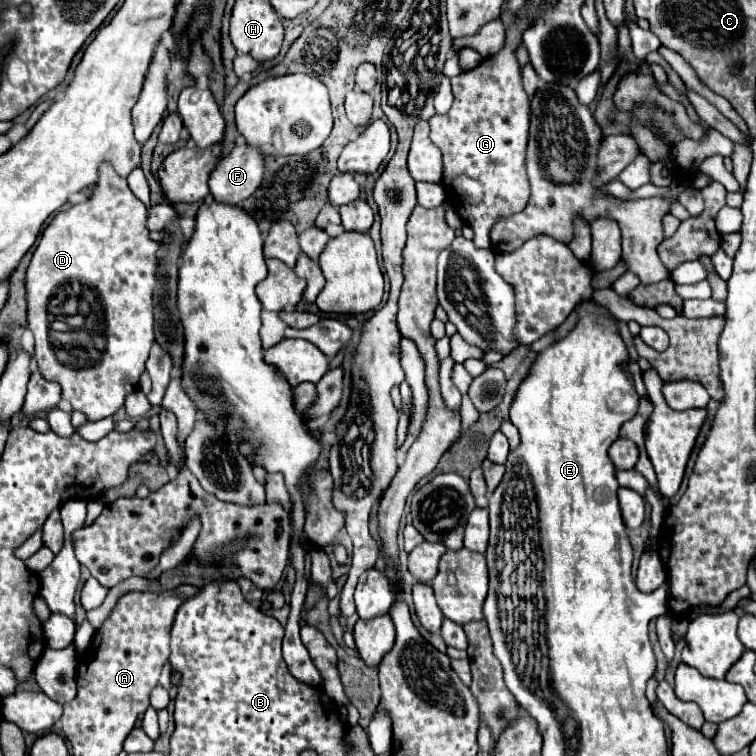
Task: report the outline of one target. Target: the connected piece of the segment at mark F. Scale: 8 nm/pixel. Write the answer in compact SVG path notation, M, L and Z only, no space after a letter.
M236 146L210 174L214 200L240 204L250 198L264 178L264 156L256 146Z

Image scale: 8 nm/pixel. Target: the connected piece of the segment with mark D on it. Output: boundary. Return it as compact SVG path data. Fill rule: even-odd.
M104 162L104 166L100 166L100 178L96 182L96 188L92 192L92 196L82 202L82 204L76 204L76 206L70 206L68 210L64 212L58 212L50 226L44 228L42 236L40 236L40 242L38 242L38 248L32 256L32 262L30 262L30 268L28 268L28 274L26 274L26 302L28 302L28 328L32 330L34 338L36 338L36 350L34 350L34 356L36 356L36 362L38 362L38 370L40 374L50 380L50 382L58 382L62 386L62 400L70 402L74 410L80 410L86 414L86 420L88 422L96 422L96 420L102 420L102 418L108 418L108 416L114 416L116 410L120 410L124 406L124 398L138 388L138 378L140 374L144 372L144 364L148 360L148 354L150 354L150 348L152 348L152 342L154 342L154 318L152 318L152 290L154 290L154 284L156 284L156 278L154 278L154 270L158 266L158 260L156 260L156 252L160 248L158 242L152 242L148 238L148 228L144 226L146 222L146 206L134 196L134 192L130 190L126 178L118 176L112 166L108 166L108 162ZM68 308L78 308L78 318L76 316L68 316ZM52 324L76 324L72 326L70 330L54 330Z

